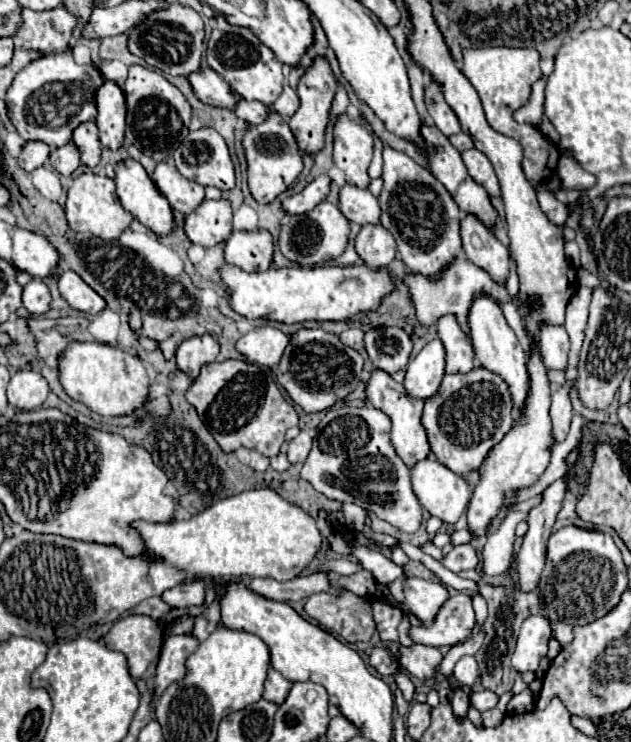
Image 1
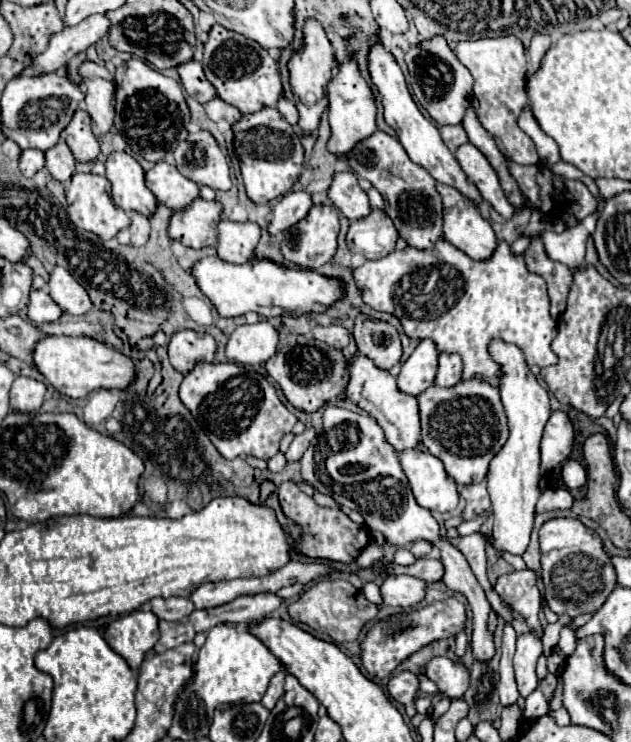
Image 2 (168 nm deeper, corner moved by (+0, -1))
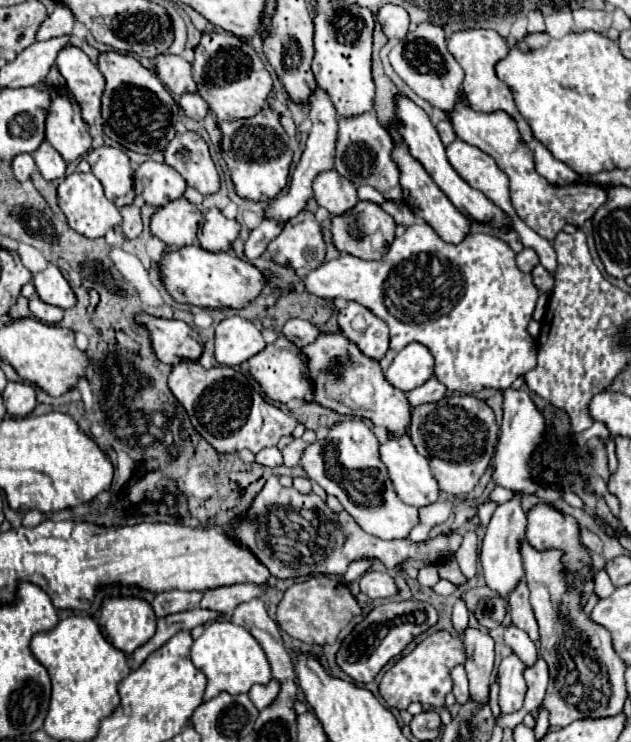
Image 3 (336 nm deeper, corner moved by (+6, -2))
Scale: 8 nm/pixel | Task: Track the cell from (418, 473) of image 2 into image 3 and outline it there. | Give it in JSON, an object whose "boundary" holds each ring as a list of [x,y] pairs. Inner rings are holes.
{"boundary":[[[404,434],[400,438],[388,438],[384,444],[380,444],[378,452],[380,452],[380,460],[388,468],[392,486],[394,486],[396,494],[400,496],[400,500],[404,504],[422,508],[422,506],[428,506],[428,504],[432,504],[432,502],[436,502],[440,498],[440,488],[438,488],[438,482],[434,480],[434,476],[430,472],[428,460],[422,454],[418,454],[418,450],[414,448],[408,434]]]}

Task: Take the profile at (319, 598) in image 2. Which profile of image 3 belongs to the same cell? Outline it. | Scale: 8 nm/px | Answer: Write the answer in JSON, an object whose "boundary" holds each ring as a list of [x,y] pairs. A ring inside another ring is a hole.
{"boundary":[[[318,574],[318,576],[310,576],[306,582],[298,582],[294,586],[290,586],[284,592],[284,598],[278,604],[278,612],[276,612],[276,622],[278,626],[292,638],[302,640],[306,644],[332,644],[340,630],[354,618],[358,616],[362,610],[356,602],[356,598],[352,596],[352,592],[348,590],[348,586],[340,586],[336,580]]]}

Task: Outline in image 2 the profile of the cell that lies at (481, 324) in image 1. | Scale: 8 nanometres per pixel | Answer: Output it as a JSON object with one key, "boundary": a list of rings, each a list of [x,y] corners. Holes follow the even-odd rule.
{"boundary":[[[502,339],[490,341],[490,357],[500,365],[500,395],[508,415],[510,437],[504,447],[490,461],[488,469],[488,493],[492,499],[494,513],[494,529],[492,535],[496,539],[496,549],[510,551],[514,555],[522,555],[530,543],[532,523],[534,523],[534,505],[540,497],[538,491],[538,463],[540,463],[540,439],[544,425],[550,417],[548,391],[540,387],[538,379],[532,375],[526,359],[518,347],[512,343],[502,343]]]}

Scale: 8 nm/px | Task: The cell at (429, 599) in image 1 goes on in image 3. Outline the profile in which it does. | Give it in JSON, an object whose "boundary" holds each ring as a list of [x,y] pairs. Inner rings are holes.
{"boundary":[[[368,570],[360,578],[360,592],[368,594],[370,598],[390,598],[398,592],[398,588],[388,572]]]}

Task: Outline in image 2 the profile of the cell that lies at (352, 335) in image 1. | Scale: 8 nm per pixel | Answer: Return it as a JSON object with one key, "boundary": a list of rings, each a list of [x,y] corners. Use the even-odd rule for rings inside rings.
{"boundary":[[[318,325],[318,327],[314,327],[312,335],[316,339],[332,345],[332,347],[338,347],[338,349],[344,349],[350,343],[350,331],[346,327],[342,327],[342,325],[328,325],[328,327]]]}

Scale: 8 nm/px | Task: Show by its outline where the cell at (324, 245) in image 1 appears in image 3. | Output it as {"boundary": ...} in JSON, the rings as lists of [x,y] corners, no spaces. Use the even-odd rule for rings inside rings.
{"boundary":[[[308,210],[288,220],[282,232],[268,244],[270,260],[292,270],[314,270],[324,262],[326,244],[322,230]]]}

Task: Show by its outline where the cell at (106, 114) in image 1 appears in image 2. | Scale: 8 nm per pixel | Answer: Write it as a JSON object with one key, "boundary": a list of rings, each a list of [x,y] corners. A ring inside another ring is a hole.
{"boundary":[[[84,63],[80,67],[84,75],[82,89],[86,91],[86,111],[92,117],[92,129],[96,137],[106,135],[114,125],[114,77],[104,65]]]}

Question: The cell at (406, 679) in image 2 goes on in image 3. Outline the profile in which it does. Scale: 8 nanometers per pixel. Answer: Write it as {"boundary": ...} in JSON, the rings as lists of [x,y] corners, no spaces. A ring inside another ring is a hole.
{"boundary":[[[438,630],[432,636],[424,638],[410,654],[400,658],[380,680],[380,694],[390,708],[406,710],[412,702],[428,704],[432,708],[444,708],[446,694],[452,692],[452,668],[464,664],[466,652],[460,636],[446,630]]]}

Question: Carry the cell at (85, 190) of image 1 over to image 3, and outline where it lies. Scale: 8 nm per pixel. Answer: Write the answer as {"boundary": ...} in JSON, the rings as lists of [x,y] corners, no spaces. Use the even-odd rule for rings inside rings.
{"boundary":[[[74,172],[70,176],[64,176],[58,184],[58,206],[62,208],[68,226],[86,238],[100,238],[122,222],[118,208],[104,196],[102,184],[92,172],[88,174]]]}

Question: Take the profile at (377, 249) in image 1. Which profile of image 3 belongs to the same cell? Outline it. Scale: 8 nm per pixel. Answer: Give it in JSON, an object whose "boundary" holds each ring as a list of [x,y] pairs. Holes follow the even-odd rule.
{"boundary":[[[360,200],[356,208],[332,218],[332,242],[340,252],[352,254],[362,260],[380,260],[394,240],[394,220],[380,204]]]}

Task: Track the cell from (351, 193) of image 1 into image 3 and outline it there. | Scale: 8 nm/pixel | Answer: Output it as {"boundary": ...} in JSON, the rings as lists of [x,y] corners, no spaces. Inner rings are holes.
{"boundary":[[[336,170],[320,172],[314,180],[314,198],[330,214],[344,214],[358,202],[356,186]]]}

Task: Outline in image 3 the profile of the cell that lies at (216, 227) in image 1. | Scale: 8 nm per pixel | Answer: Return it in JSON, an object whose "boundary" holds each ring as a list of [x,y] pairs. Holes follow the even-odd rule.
{"boundary":[[[184,198],[158,208],[150,218],[150,230],[170,248],[182,248],[196,242],[202,212]]]}

